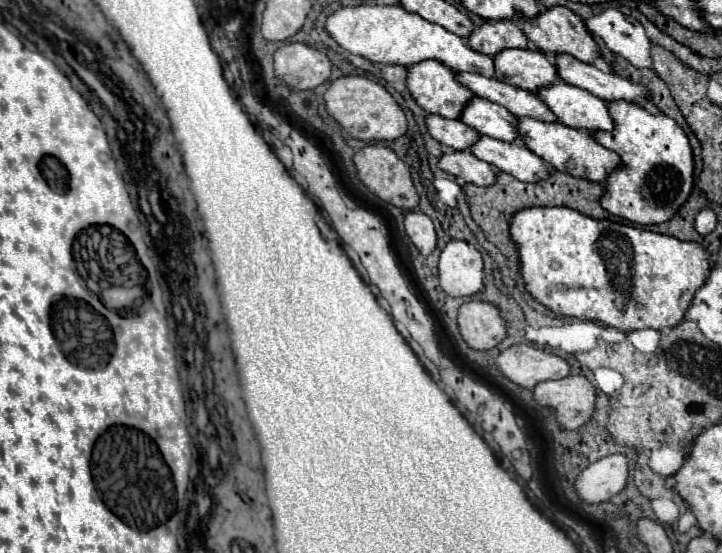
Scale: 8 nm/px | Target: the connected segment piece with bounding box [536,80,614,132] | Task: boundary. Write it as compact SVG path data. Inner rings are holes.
M558 80L554 84L538 88L536 96L554 112L562 124L570 128L588 132L614 128L614 120L608 114L606 102L582 88Z

